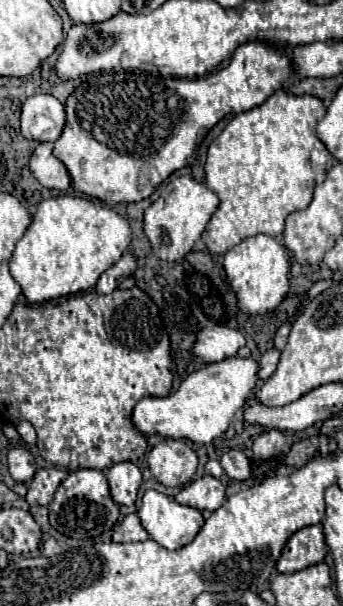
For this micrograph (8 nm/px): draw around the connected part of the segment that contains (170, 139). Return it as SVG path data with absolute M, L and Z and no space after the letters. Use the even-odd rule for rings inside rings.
M263 42L241 44L235 50L227 68L193 80L163 78L145 72L91 74L69 94L65 102L67 124L59 140L55 142L53 154L69 170L73 188L87 196L93 196L109 206L119 202L137 202L139 198L149 198L169 174L195 160L197 140L201 132L211 130L227 114L247 112L263 104L275 90L283 86L283 82L291 74L293 68L289 56ZM109 116L115 118L111 128L109 128Z

